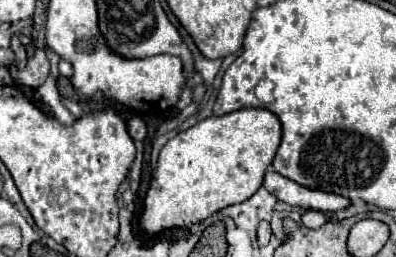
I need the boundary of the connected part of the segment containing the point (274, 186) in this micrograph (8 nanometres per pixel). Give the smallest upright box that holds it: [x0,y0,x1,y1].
[264,169,350,211]

